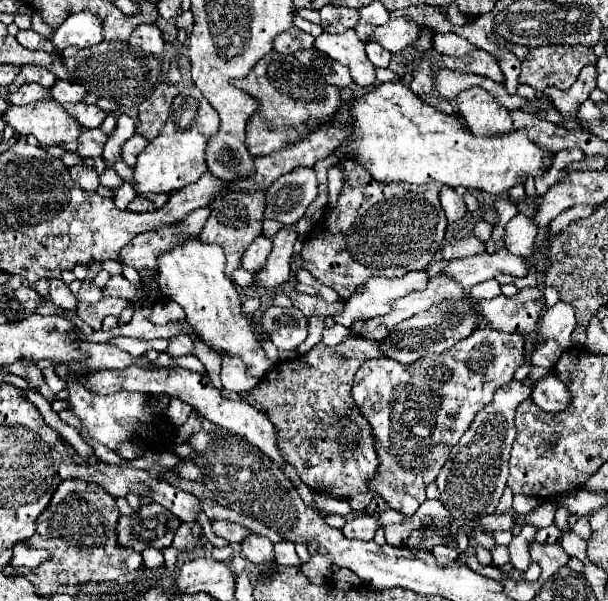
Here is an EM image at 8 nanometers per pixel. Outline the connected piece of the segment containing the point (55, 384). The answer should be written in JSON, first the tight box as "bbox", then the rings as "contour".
{"bbox":[43,365,67,394],"contour":[[[51,365],[43,371],[46,383],[49,386],[50,390],[57,394],[60,391],[66,389],[67,383],[63,380],[60,380],[58,376],[54,373],[54,367]]]}

